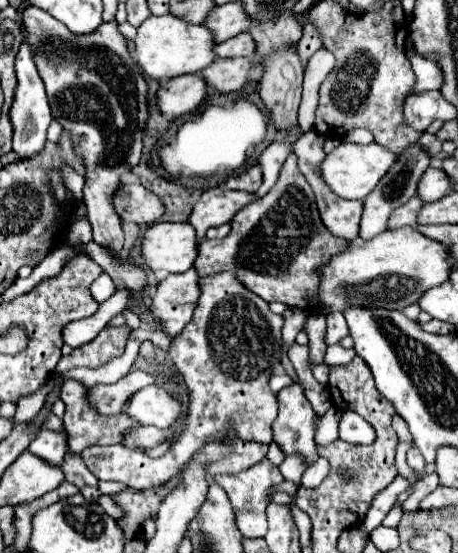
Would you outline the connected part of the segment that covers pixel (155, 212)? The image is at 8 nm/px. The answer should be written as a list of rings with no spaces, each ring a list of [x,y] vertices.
[[[123,185],[115,197],[115,211],[123,221],[149,227],[165,213],[165,203],[143,185]]]

